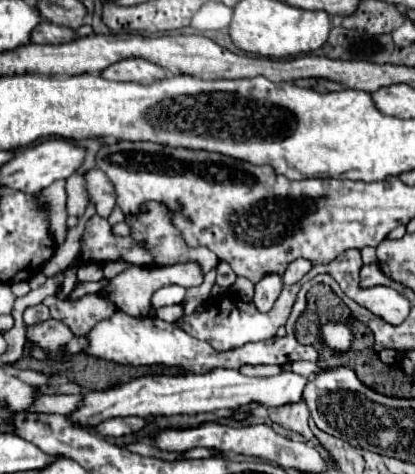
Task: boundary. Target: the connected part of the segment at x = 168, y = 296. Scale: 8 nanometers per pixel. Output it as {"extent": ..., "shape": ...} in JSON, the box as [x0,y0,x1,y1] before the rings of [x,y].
{"extent":[151,286,185,308],"shape":[[[165,286],[165,288],[161,288],[161,290],[157,290],[157,292],[153,294],[151,304],[153,304],[155,308],[161,308],[161,306],[179,304],[183,298],[185,298],[185,288],[183,288],[183,286]]]}

